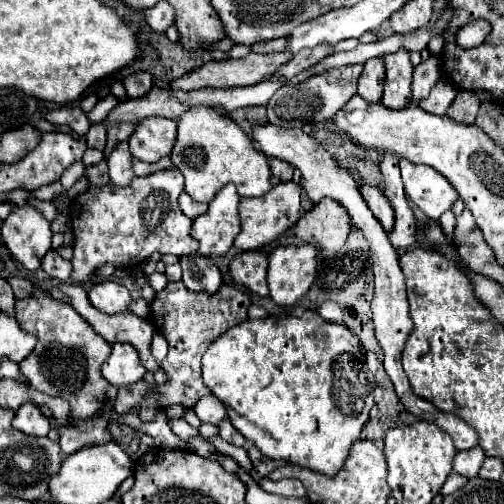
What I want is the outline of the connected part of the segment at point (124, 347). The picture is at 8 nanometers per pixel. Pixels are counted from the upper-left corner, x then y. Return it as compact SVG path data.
M113 344L111 356L103 362L103 376L117 388L143 380L145 372L147 370L139 362L139 354L129 344Z

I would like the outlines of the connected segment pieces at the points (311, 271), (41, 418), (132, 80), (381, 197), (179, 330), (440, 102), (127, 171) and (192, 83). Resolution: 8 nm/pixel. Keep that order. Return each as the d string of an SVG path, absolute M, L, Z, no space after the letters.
M311 244L277 246L269 254L269 290L281 306L293 306L309 292L317 272L317 248Z
M35 404L21 406L15 414L13 426L15 426L15 430L21 430L29 436L47 436L49 434L49 420Z
M135 72L127 78L123 78L123 84L125 84L129 98L139 98L153 88L153 76L149 72Z
M361 184L359 192L361 192L365 204L375 214L375 218L381 222L381 226L389 232L393 222L395 222L395 214L393 214L393 208L391 208L389 200L385 198L385 194L377 186L369 186L369 184Z
M169 282L167 288L155 296L151 302L151 322L169 342L169 354L161 364L167 374L167 384L157 386L163 408L169 404L185 404L193 408L203 396L209 394L201 378L201 356L223 332L247 320L249 304L251 298L229 284L223 284L215 294L207 294L187 290L183 282Z
M437 82L437 84L433 86L431 94L419 102L419 108L423 108L423 110L429 112L429 114L443 116L443 114L447 112L447 108L453 104L455 96L457 96L457 90L455 90L451 84Z
M119 142L115 146L115 150L111 152L111 156L107 158L107 166L109 166L109 178L115 186L129 186L131 180L135 178L133 168L131 168L131 152L129 152L129 144L127 142Z
M277 52L277 54L247 54L245 58L229 58L229 60L213 60L203 64L201 68L177 78L171 82L171 88L175 90L199 90L199 88L235 88L235 86L253 86L259 80L267 80L271 78L279 66L283 66L285 62L289 62L293 58L293 54L287 52Z

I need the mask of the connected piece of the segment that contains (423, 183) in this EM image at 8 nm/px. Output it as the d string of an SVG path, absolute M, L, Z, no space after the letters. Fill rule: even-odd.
M401 160L401 176L407 198L433 220L451 210L459 198L455 188L433 168Z

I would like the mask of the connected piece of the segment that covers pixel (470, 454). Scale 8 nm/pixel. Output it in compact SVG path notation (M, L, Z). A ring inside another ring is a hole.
M475 446L471 450L461 450L453 458L453 470L465 478L475 478L481 468L483 458L485 458L485 454L483 454L481 446Z

